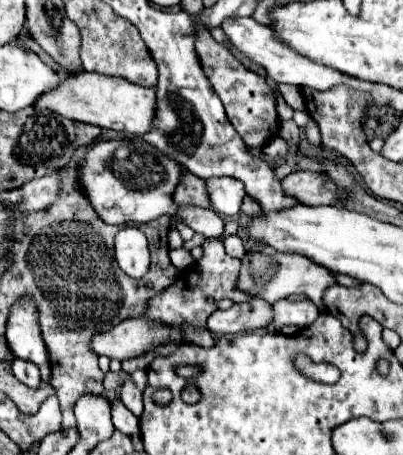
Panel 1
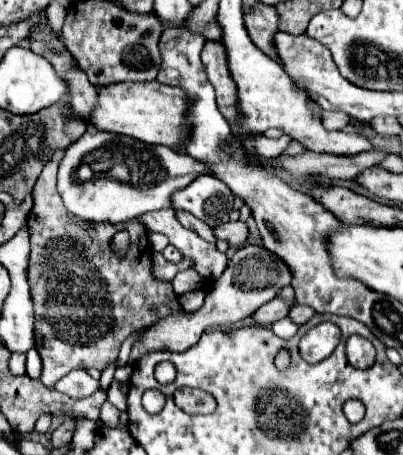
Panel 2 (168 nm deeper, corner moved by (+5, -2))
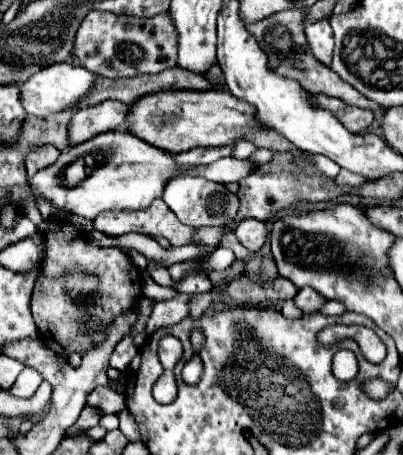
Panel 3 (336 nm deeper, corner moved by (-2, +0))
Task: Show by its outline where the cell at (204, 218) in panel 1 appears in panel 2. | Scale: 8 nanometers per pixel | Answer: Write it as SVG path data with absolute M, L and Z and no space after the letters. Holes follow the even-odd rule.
M229 221L225 225L215 227L215 235L217 235L217 239L227 241L229 245L241 247L249 237L249 227L245 221Z

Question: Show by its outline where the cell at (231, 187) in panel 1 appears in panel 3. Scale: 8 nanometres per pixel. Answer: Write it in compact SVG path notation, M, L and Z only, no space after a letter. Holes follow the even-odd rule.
M174 177L164 189L164 203L174 211L174 215L190 227L220 227L236 219L240 199L236 193L228 191L226 185L214 183L202 177Z

